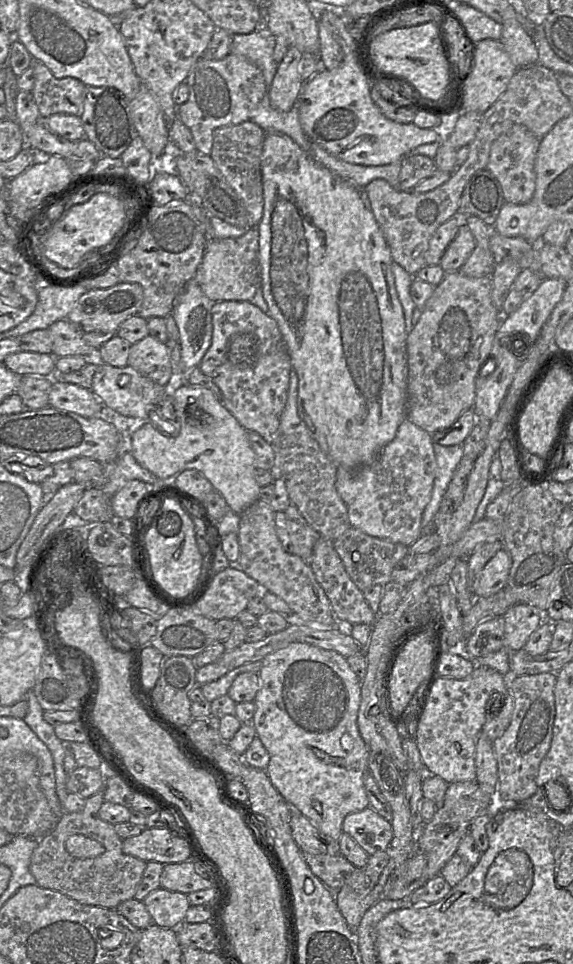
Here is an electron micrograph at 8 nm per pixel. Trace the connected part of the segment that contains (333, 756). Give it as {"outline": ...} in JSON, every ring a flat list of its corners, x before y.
{"outline":[[303,642,290,643,287,647,268,654,261,662,261,669,258,673,260,689,254,699,255,712,252,724,255,728,256,736,259,737,269,754,269,763,265,771,273,786,291,807,297,809,303,816,308,818,321,833,337,841,343,832,342,824,344,818,350,813,362,811,369,807,369,800,363,783,364,773,368,769,368,752,357,725,361,700,361,680,341,654]]}

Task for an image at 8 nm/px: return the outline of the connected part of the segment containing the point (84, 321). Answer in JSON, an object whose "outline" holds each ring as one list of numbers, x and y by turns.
{"outline":[[119,282,106,289,92,289,84,293,69,313,68,319,81,332,82,339,95,349,117,335,119,326,138,313,143,301,143,288,137,283]]}

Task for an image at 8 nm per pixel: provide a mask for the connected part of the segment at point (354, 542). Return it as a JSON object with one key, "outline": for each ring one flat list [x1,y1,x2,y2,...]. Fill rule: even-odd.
{"outline":[[353,527,333,541,333,547,349,577,361,591,374,585,384,586,392,581,391,574,394,567,409,553,409,548,403,544,370,536]]}

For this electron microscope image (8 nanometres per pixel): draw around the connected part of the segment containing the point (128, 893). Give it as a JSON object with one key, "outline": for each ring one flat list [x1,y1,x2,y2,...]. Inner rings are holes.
{"outline":[[102,787,86,799,81,812,65,812,56,827,39,839,31,856,30,871,40,887,56,890,82,904,116,909,120,903,134,898,147,862,123,852,123,840,117,835,114,825,99,817,104,801],[73,834,81,834,101,843,104,853,85,859,72,856,66,850,65,842]]}

